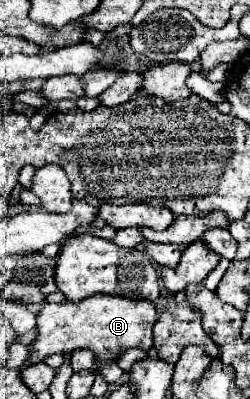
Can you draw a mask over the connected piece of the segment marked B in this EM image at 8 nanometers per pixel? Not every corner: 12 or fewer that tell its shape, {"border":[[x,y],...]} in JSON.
{"border":[[114,295],[46,303],[28,363],[152,347],[156,307]]}

